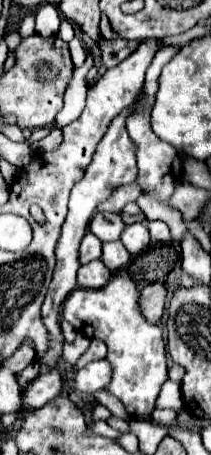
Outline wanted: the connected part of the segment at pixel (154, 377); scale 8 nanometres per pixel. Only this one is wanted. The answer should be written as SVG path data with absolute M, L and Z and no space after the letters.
M115 275L101 289L75 289L67 297L61 315L75 329L79 329L79 333L87 337L97 337L109 347L107 361L113 365L113 379L107 385L107 391L121 399L129 417L147 419L155 411L161 385L169 377L165 363L163 331L159 325L151 325L143 319L137 297L137 285L125 275Z

